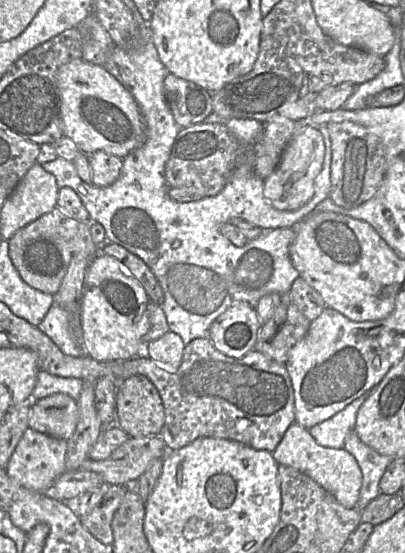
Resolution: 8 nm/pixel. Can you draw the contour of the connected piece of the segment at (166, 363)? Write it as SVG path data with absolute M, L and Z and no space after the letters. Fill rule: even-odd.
M167 332L160 339L145 345L145 355L170 372L175 372L181 364L184 347L178 334Z

